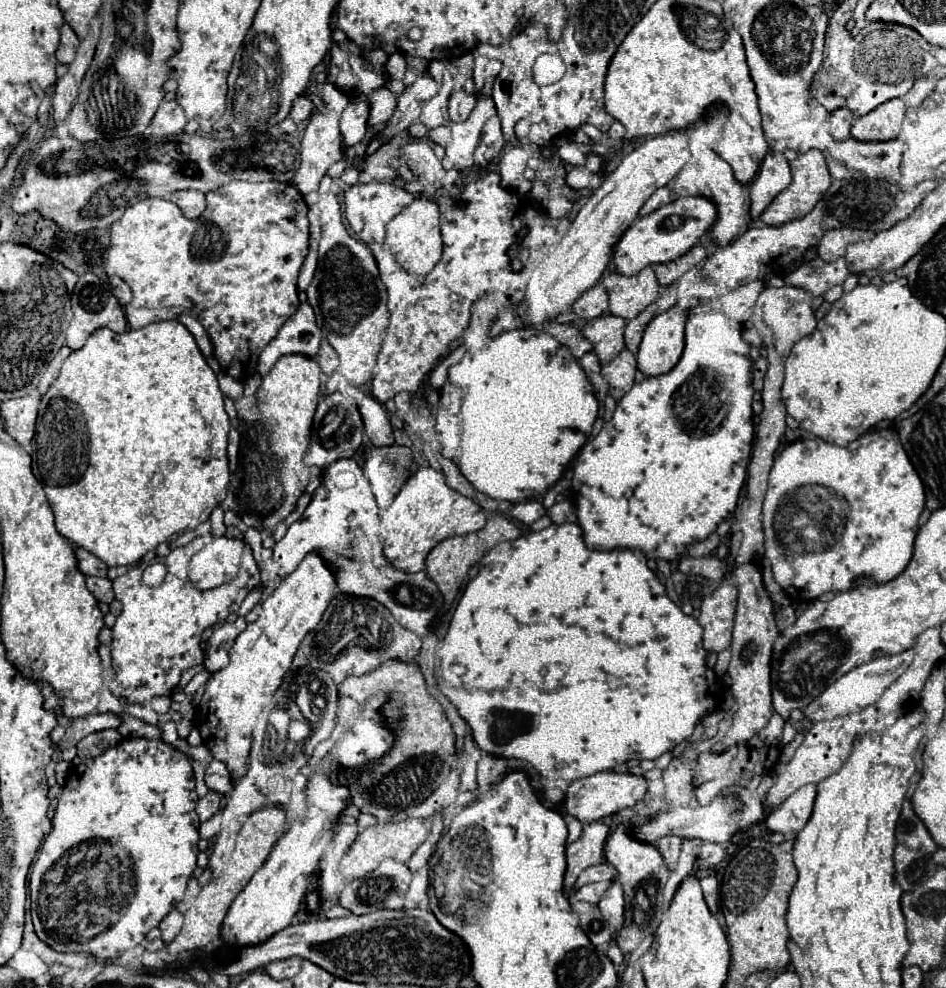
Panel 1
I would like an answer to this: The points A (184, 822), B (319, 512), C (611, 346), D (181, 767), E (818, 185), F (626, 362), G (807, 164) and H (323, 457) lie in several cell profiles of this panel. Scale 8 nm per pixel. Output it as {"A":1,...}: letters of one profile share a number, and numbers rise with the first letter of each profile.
{"A":1,"B":2,"C":3,"D":1,"E":4,"F":5,"G":4,"H":6}

